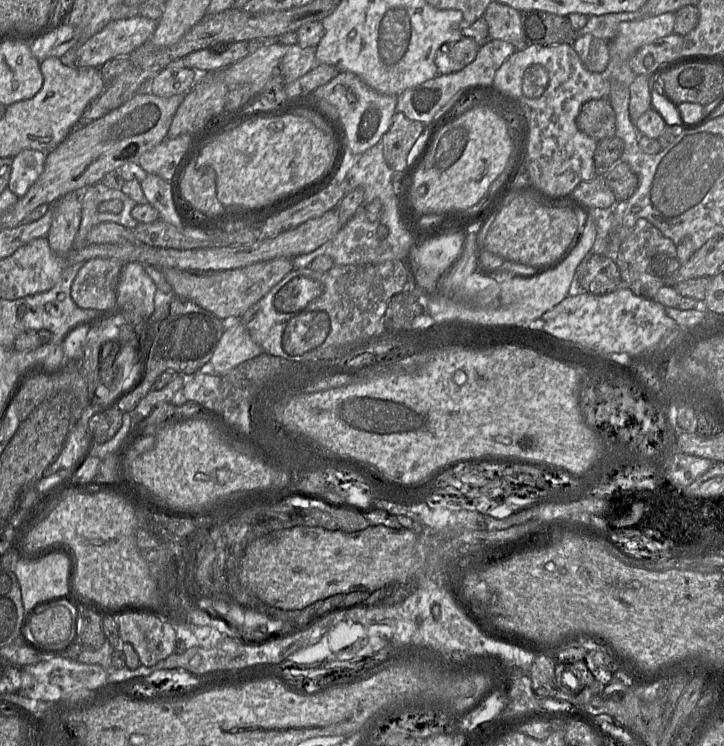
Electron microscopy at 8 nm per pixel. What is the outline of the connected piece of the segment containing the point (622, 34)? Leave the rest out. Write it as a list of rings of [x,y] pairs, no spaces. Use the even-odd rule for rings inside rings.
[[[674,12],[621,22],[616,36],[609,42],[608,78],[630,85],[637,76],[629,66],[630,58],[642,46],[672,34],[674,25]]]

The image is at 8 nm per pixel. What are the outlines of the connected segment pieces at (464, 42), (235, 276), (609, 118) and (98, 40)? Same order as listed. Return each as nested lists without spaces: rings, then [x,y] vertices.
[[[463,37],[453,44],[443,44],[435,55],[435,65],[439,74],[449,74],[462,70],[477,56],[480,46],[470,37]]]
[[[280,257],[230,270],[207,272],[191,272],[175,268],[160,270],[176,297],[190,300],[218,318],[225,319],[231,316],[241,317],[293,270],[293,262],[292,258]]]
[[[609,99],[585,102],[576,117],[576,125],[581,132],[597,141],[615,136],[616,115]]]
[[[139,15],[111,21],[79,46],[75,67],[100,68],[108,60],[129,56],[151,39],[157,25],[158,21]]]

